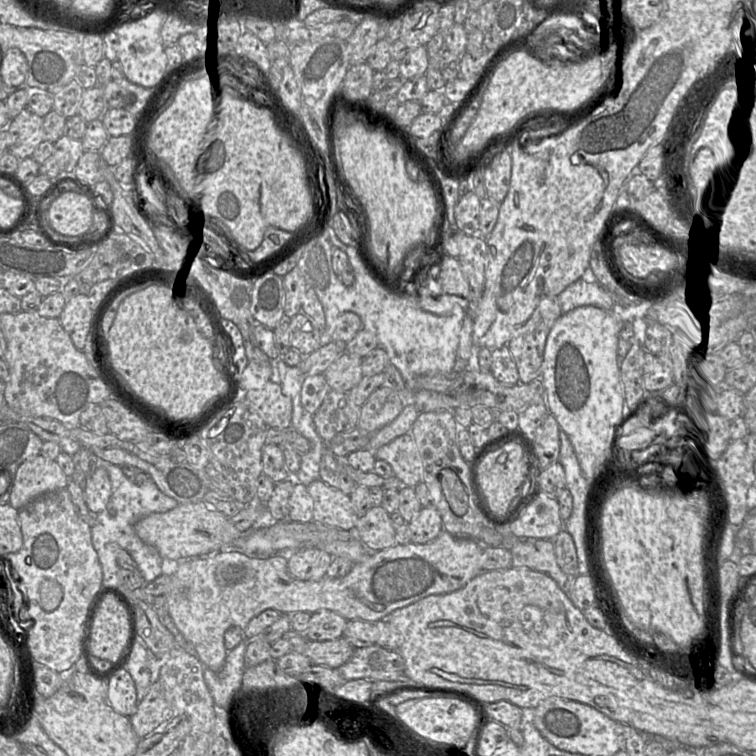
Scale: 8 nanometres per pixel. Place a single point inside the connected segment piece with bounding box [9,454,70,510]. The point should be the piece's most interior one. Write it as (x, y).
(38, 475)

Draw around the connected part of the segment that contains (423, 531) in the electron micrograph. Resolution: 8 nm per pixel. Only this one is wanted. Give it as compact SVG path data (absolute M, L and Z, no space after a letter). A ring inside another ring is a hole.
M424 507L408 523L408 542L426 543L435 539L442 531L442 520L438 510L435 507Z

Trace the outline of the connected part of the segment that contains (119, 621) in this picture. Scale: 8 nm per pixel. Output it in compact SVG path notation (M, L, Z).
M108 595L92 621L89 648L93 656L111 662L122 662L132 646L134 625L122 604Z

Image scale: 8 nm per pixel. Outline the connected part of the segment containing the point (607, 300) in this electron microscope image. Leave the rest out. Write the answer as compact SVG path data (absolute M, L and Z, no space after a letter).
M587 275L566 287L559 295L560 309L567 313L581 306L594 306L604 310L615 309L613 296L592 275Z

